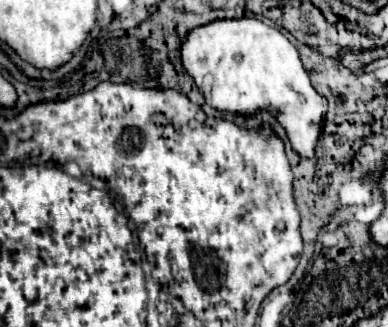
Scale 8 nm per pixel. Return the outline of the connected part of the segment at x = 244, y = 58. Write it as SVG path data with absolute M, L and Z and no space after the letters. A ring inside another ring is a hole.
M256 18L212 22L204 28L196 28L196 32L190 32L180 52L182 52L182 64L186 72L194 78L198 90L204 94L206 104L210 104L212 108L220 112L232 112L238 116L254 116L258 112L270 112L286 130L292 150L300 158L314 156L318 136L322 134L322 128L324 128L328 102L310 84L308 72L302 66L298 50L274 26L266 26L264 22Z

